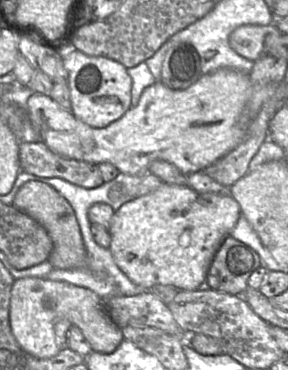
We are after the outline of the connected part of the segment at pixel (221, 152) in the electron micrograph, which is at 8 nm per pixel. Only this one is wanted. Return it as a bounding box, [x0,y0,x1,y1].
[27,69,251,176]

